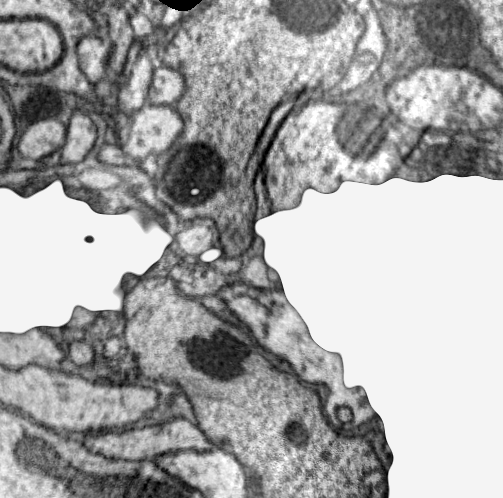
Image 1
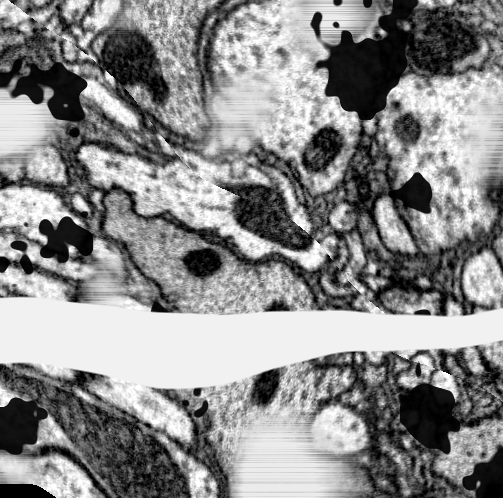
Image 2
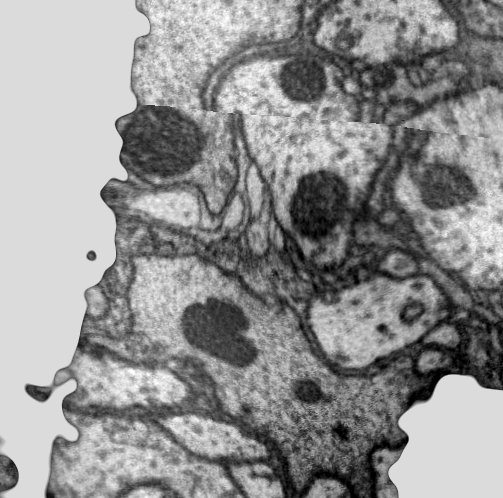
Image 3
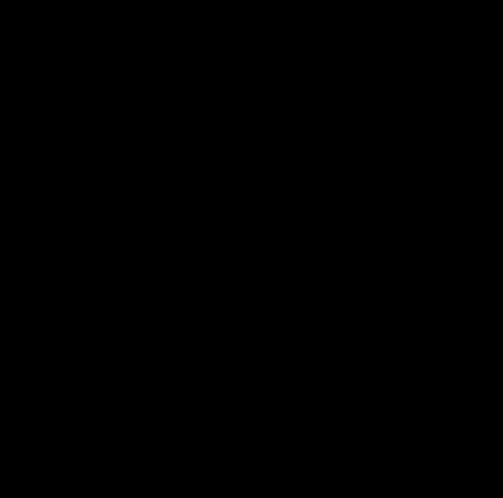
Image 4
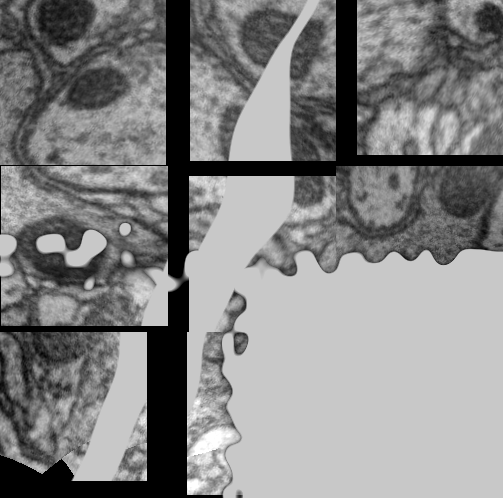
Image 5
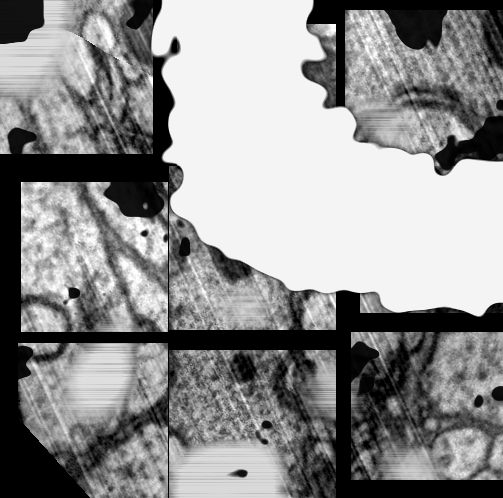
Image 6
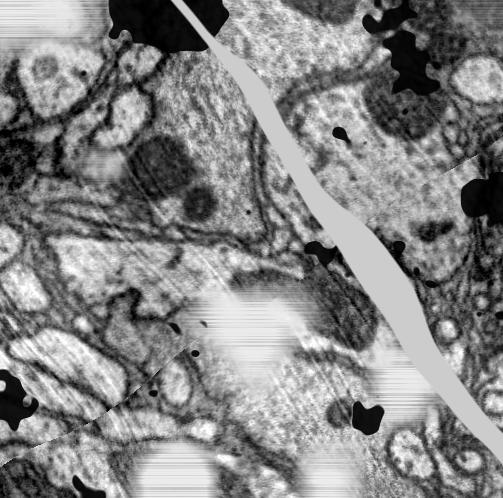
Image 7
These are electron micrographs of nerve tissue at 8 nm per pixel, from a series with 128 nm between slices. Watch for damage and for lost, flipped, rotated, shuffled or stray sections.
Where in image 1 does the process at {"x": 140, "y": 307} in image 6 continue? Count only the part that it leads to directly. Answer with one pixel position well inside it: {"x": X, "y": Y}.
{"x": 138, "y": 444}

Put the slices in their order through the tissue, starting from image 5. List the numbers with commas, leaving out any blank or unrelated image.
5, 3, 6, 1, 2, 7

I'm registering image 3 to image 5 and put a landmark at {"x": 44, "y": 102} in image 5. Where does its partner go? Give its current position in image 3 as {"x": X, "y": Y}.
{"x": 275, "y": 50}

